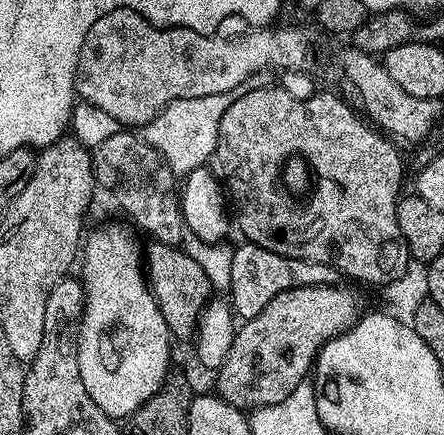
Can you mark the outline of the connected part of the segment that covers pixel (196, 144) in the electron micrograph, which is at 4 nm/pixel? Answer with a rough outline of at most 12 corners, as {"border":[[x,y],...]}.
{"border":[[230,93],[173,100],[141,137],[176,176],[214,159]]}

